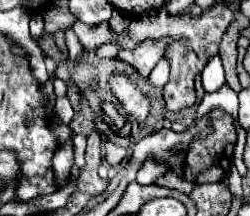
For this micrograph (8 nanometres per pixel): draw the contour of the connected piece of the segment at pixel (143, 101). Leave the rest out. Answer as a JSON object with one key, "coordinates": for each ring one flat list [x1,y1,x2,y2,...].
{"coordinates":[[112,75,110,85,112,85,112,91,118,97,118,101,124,105,124,111,128,115,134,115,136,121,144,121,148,115,148,109,150,109,150,101,146,99,146,95,142,91,138,91,138,87,122,75]]}

